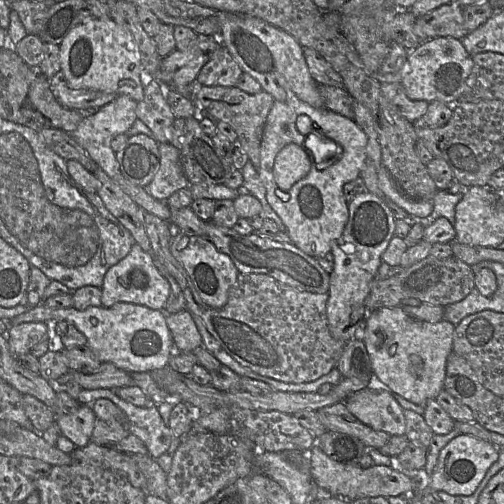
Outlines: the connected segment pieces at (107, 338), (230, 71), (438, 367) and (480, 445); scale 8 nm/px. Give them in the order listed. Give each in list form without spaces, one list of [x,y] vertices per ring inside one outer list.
[[[116,303],[111,307],[89,307],[85,310],[51,308],[41,304],[28,307],[11,319],[13,321],[7,331],[23,322],[67,320],[85,335],[88,347],[102,363],[111,363],[129,373],[150,372],[168,366],[174,347],[165,313],[134,303]]]
[[[222,45],[212,53],[196,80],[203,86],[235,87],[243,72],[234,57]]]
[[[395,306],[368,312],[363,328],[363,341],[369,354],[372,373],[388,386],[393,394],[424,406],[427,400],[435,399],[444,389],[447,358],[453,351],[454,324],[446,320],[435,323],[416,320],[406,314],[401,306]]]
[[[459,434],[453,438],[441,451],[437,465],[431,474],[430,483],[416,481],[416,491],[432,493],[432,491],[444,491],[450,495],[470,496],[484,478],[491,465],[499,457],[498,448],[490,441],[483,440],[469,434]]]

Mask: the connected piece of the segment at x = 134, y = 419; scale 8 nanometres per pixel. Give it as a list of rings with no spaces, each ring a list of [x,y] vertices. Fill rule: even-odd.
[[[82,389],[78,402],[92,404],[99,398],[106,398],[117,405],[125,414],[126,428],[129,433],[139,437],[147,446],[148,454],[157,459],[169,448],[174,435],[164,423],[155,404],[139,407],[118,396],[113,389]]]

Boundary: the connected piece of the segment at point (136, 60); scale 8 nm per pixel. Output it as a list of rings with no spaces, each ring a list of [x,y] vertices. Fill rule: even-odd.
[[[92,18],[75,26],[60,44],[62,78],[72,89],[91,89],[126,95],[137,103],[143,100],[143,65],[130,31],[112,19]]]

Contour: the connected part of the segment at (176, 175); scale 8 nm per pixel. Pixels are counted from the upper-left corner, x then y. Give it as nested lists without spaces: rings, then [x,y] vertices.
[[[161,143],[159,168],[146,187],[148,193],[158,201],[166,201],[173,193],[187,188],[190,183],[183,173],[179,150],[170,143]]]

